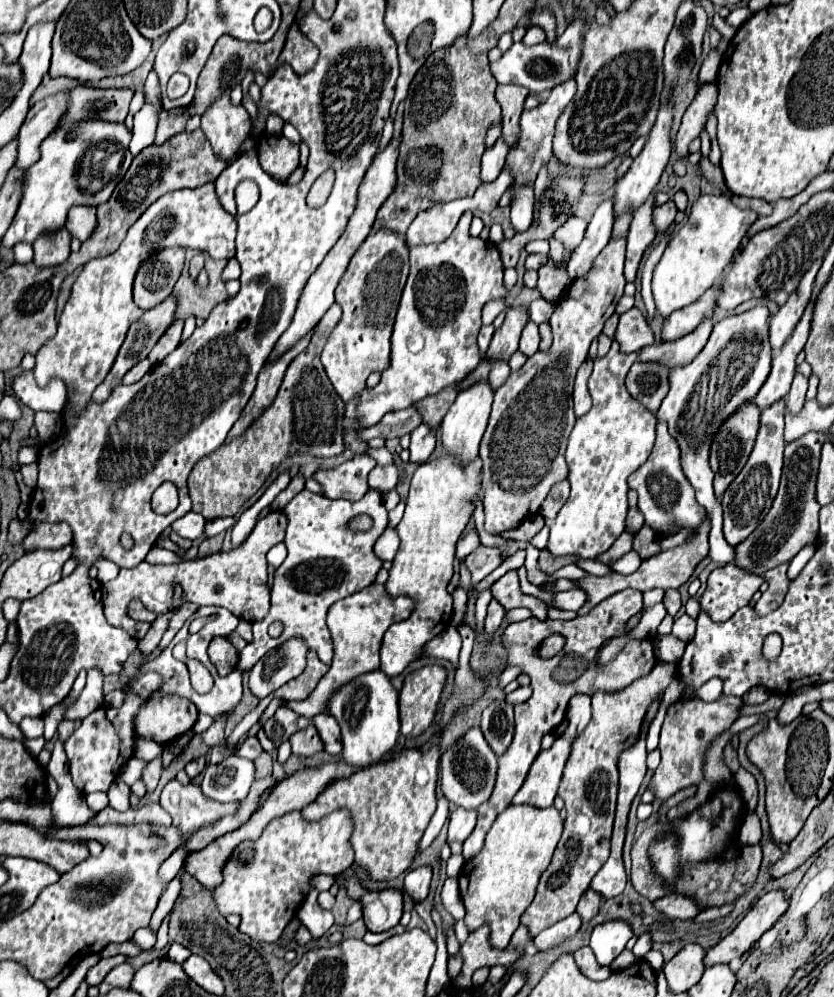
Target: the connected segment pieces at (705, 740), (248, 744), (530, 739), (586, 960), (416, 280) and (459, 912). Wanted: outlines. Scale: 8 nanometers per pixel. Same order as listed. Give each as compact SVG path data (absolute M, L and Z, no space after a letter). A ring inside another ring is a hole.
M722 695L718 701L706 703L702 699L688 699L688 703L676 701L664 719L662 733L660 733L660 751L662 761L658 769L654 771L654 777L650 781L650 789L654 793L654 799L668 799L676 791L692 787L704 779L702 775L702 755L706 745L720 735L724 729L728 729L738 719L738 707L742 705L739 697Z
M249 737L240 746L236 755L254 761L263 752L263 749L256 737Z
M624 589L614 593L612 597L600 601L588 615L584 617L576 617L570 621L560 621L560 619L544 619L540 621L538 617L528 617L524 621L510 623L504 633L502 633L502 647L506 651L506 665L518 665L530 675L532 679L532 695L526 703L520 703L514 707L514 715L516 715L516 733L514 733L514 741L510 745L510 749L500 757L500 771L498 771L498 779L496 779L496 787L494 793L490 797L488 803L484 803L484 807L478 809L478 823L476 829L472 831L472 835L464 841L464 859L472 859L476 857L482 847L484 847L484 839L486 833L490 831L492 823L496 821L496 817L512 805L512 797L518 793L518 787L524 783L528 767L532 765L534 755L540 751L540 739L544 733L550 733L554 727L558 727L566 715L566 707L568 701L574 693L596 693L596 691L604 691L604 693L614 693L614 691L622 691L624 687L632 685L636 679L646 677L652 667L656 665L656 657L654 657L654 647L650 639L644 641L632 641L630 645L626 645L618 657L614 661L610 661L606 667L596 669L596 653L600 649L600 645L606 639L618 637L624 631L626 621L638 613L642 609L642 593L640 591L632 591L632 589ZM544 625L550 625L550 631L558 631L562 635L566 635L566 645L564 649L554 655L552 659L540 659L536 657L534 649L536 643L544 639Z
M589 946L588 949L583 947L579 951L576 951L574 959L582 974L594 981L605 980L612 974L610 967L601 967L597 963L594 953Z
M466 211L460 217L456 231L442 243L410 247L410 275L400 299L392 333L392 367L382 373L382 379L374 389L364 389L364 395L360 395L360 399L354 399L346 405L344 431L376 425L388 411L406 409L426 399L428 395L440 393L448 385L460 383L480 363L482 355L476 337L482 327L482 307L490 299L504 297L506 289L502 283L504 267L500 261L500 253L492 241L470 235L472 217L472 211Z
M447 878L442 891L441 898L445 909L453 916L455 921L465 916L465 907L460 897L460 890L457 878Z

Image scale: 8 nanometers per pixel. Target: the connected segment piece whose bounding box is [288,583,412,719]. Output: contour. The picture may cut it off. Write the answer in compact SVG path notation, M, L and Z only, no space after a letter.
M372 583L372 585L364 587L362 591L348 595L346 599L340 599L338 603L334 603L328 611L328 629L330 629L332 641L334 641L332 667L320 679L320 683L316 685L312 695L308 695L308 699L292 701L292 703L288 703L288 707L292 707L296 713L300 713L308 719L312 719L318 713L326 713L330 697L336 695L338 689L342 689L346 683L356 679L356 675L364 675L364 673L376 671L380 667L378 649L380 649L386 629L392 623L408 617L410 613L412 613L412 601L408 597L392 599L386 595L384 587L378 583Z

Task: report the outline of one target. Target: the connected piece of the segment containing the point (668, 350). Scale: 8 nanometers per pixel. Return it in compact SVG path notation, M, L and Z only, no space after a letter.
M706 319L696 331L692 331L692 335L680 337L676 341L662 341L662 343L648 345L638 353L638 361L642 361L642 363L654 361L654 363L660 363L668 369L684 367L704 349L712 327L714 327L712 321Z

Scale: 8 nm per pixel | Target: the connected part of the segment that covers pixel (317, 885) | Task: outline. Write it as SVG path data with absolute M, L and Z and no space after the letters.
M319 874L310 880L312 888L317 891L328 891L330 887L336 882L335 878L330 875Z

